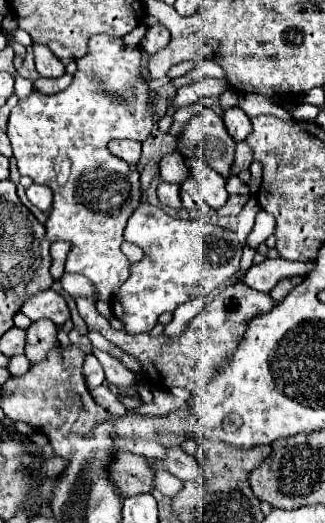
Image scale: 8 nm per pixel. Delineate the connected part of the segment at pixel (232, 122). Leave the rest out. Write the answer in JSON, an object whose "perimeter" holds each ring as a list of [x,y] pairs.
{"perimeter":[[[229,107],[223,111],[223,121],[227,127],[227,133],[235,141],[245,141],[245,137],[251,133],[251,121],[239,107]]]}

